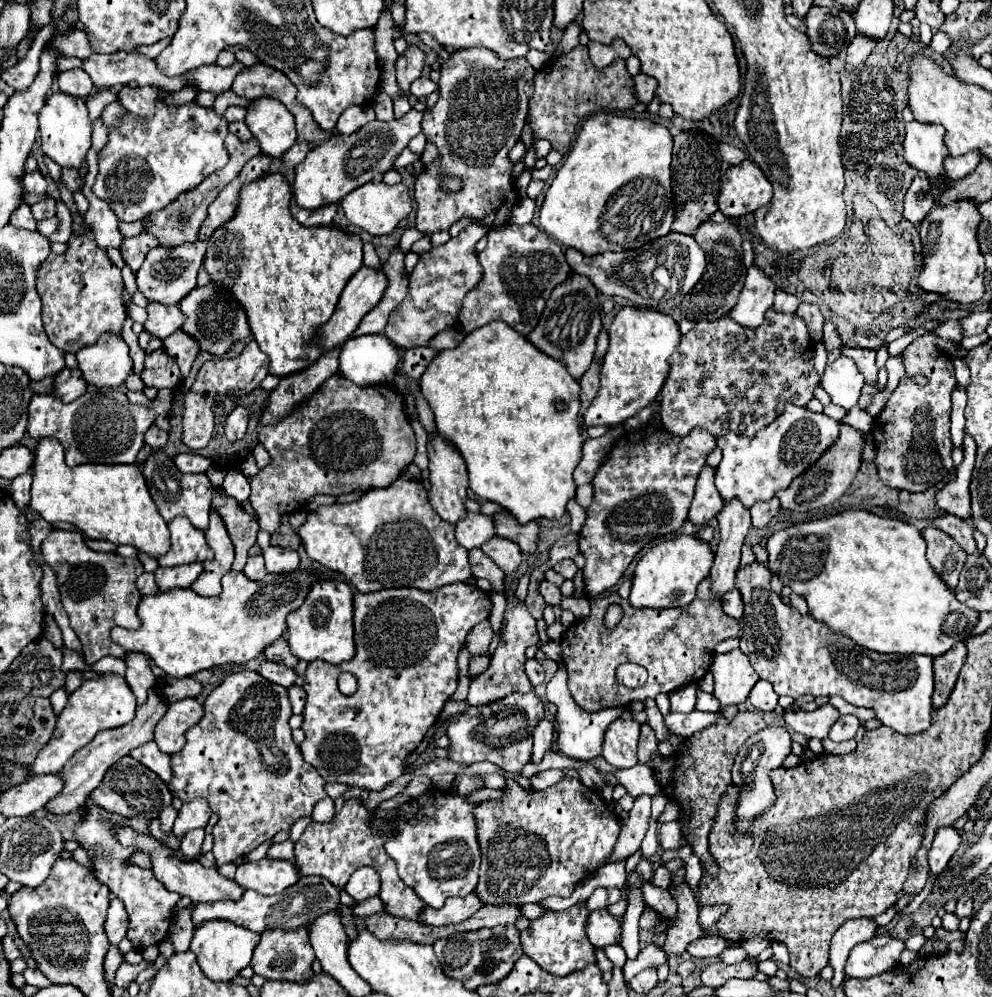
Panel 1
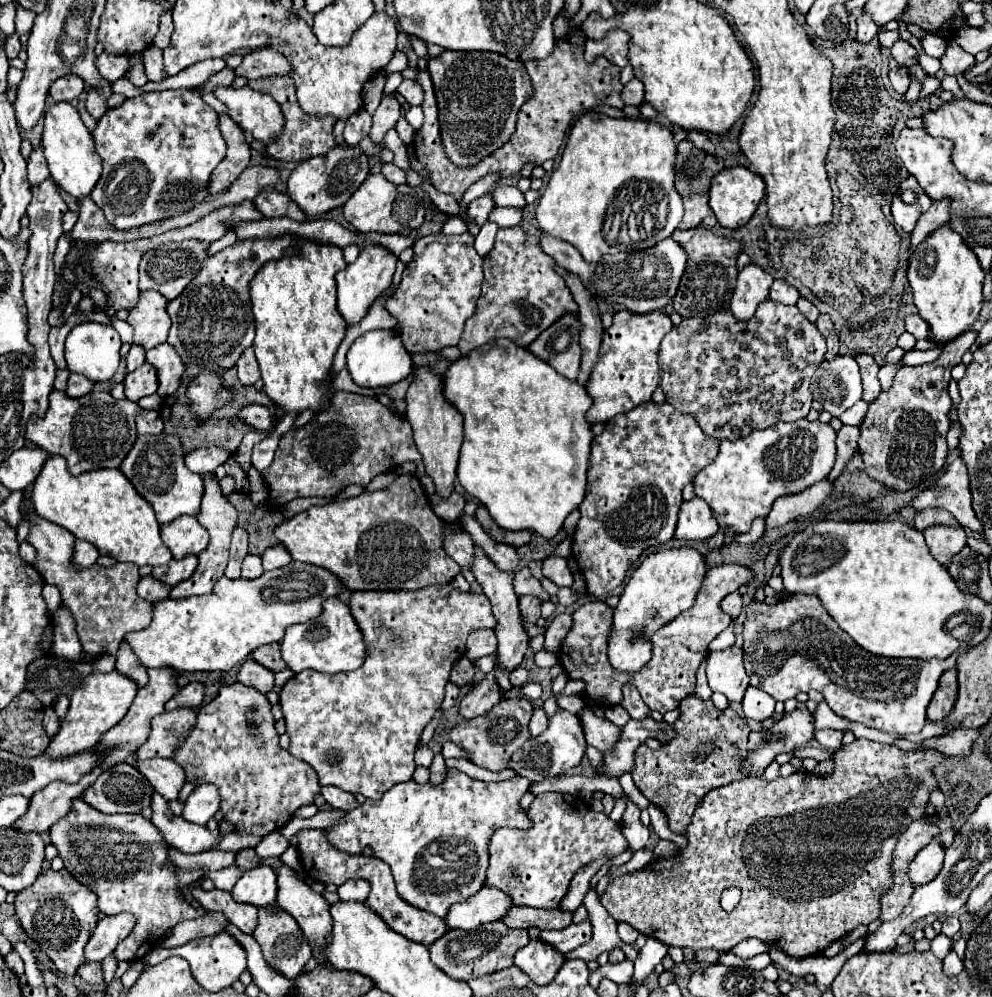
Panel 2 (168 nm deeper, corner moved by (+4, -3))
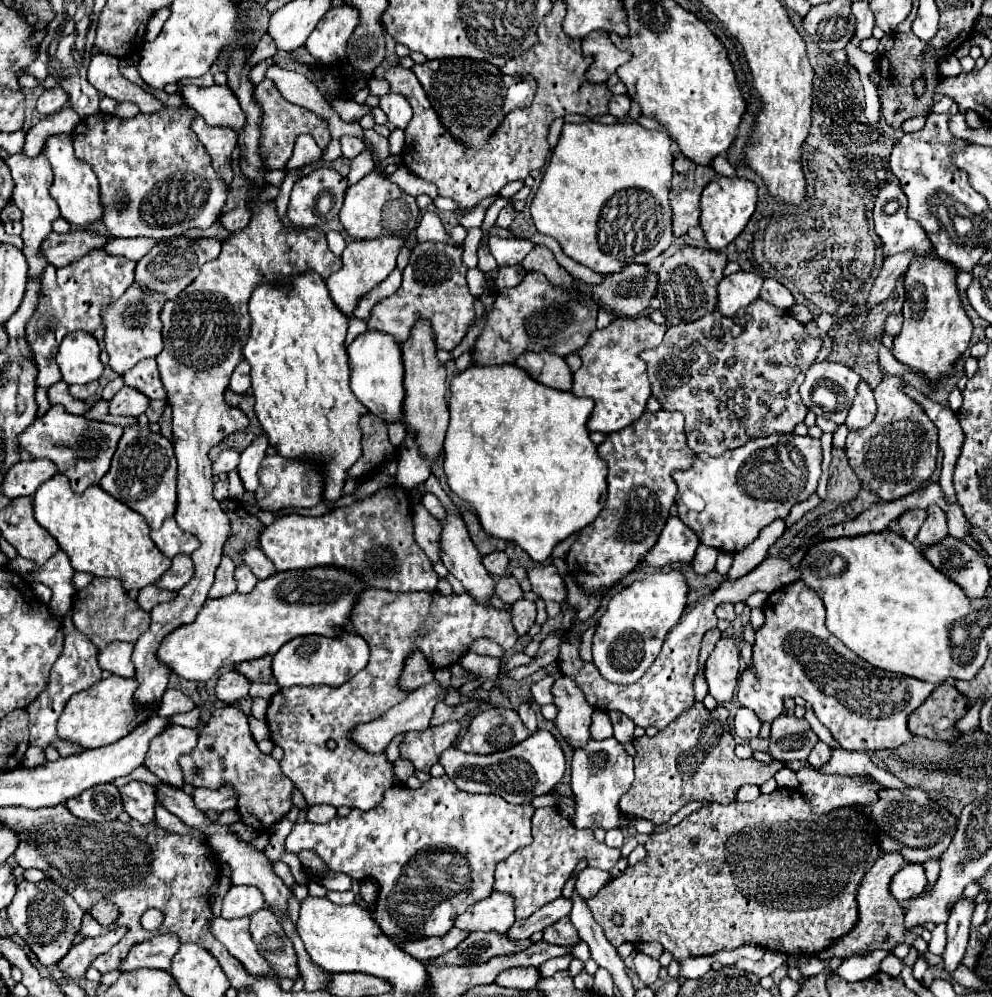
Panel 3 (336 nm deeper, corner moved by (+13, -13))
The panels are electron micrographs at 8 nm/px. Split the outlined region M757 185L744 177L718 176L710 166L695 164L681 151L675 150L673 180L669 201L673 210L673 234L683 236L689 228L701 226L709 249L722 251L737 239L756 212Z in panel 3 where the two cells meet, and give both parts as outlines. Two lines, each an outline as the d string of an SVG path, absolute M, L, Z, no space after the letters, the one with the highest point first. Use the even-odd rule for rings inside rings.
M675 150L673 180L669 201L673 210L673 234L683 236L689 228L700 224L701 193L716 178L717 173L710 166L695 164L681 151Z
M716 176L714 180L709 182L700 198L700 224L703 229L705 240L709 244L709 249L722 251L725 246L731 244L737 239L746 224L750 222L756 212L756 204L758 202L757 185L751 180L744 177L725 177Z

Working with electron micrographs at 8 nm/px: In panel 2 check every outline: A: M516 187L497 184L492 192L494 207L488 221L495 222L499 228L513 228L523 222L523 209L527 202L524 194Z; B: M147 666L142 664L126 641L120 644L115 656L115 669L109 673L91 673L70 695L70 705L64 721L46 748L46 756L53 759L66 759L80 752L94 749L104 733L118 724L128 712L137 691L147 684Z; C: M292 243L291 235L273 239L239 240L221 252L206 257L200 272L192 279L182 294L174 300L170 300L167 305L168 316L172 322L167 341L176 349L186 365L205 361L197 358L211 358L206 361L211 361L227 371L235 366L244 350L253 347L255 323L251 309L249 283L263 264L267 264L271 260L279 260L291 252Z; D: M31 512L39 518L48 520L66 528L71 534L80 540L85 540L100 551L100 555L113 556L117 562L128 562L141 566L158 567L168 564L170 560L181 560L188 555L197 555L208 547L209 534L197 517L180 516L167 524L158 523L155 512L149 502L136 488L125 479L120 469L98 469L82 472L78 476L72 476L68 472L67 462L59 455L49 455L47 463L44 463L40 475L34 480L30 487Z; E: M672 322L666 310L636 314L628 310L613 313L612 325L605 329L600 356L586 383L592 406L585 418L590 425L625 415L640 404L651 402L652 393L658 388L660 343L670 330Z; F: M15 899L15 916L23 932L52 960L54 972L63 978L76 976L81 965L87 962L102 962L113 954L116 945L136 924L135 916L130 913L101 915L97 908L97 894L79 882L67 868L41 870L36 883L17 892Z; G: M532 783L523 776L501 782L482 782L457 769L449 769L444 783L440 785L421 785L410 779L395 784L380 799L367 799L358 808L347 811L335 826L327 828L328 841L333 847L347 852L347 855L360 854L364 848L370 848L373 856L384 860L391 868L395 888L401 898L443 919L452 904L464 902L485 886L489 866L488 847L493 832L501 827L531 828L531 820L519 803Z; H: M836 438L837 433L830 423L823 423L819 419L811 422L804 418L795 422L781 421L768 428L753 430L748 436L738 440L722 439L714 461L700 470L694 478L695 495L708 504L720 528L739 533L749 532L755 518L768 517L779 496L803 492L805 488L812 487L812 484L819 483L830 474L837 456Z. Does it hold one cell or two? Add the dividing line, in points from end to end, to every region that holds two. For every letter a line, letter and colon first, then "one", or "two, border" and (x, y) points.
A: two, border (494, 206), (517, 206), (523, 208)
B: two, border (114, 669), (129, 677), (138, 689)
C: one
D: two, border (161, 525), (161, 541), (173, 558)
E: one
F: two, border (101, 915), (92, 930), (90, 939), (85, 944), (84, 958), (87, 961)
G: one
H: one

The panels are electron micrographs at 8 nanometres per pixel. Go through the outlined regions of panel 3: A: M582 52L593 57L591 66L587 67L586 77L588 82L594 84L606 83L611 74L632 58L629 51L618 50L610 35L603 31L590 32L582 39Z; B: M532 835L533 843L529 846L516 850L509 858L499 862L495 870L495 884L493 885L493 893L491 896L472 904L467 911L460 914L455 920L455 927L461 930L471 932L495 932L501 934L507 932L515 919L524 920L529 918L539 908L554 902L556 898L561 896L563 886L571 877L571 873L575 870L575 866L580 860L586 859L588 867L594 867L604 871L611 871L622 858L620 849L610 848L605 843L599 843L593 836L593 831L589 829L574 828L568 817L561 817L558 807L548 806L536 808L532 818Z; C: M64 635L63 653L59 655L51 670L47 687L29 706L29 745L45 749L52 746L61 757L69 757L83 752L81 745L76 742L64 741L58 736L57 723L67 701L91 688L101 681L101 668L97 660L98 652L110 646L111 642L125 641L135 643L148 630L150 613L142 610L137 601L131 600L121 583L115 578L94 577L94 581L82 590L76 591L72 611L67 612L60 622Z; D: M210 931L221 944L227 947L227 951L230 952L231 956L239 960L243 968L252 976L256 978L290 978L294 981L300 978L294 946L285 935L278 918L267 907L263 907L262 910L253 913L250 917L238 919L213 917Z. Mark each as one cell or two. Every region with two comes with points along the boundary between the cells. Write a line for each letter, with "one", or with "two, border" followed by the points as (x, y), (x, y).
A: one
B: two, border (494, 891), (510, 895), (513, 899), (513, 914), (515, 918)
C: two, border (72, 611), (71, 621), (74, 627), (100, 650)
D: two, border (250, 917), (248, 926), (250, 938), (256, 945), (258, 953), (272, 967), (278, 978)

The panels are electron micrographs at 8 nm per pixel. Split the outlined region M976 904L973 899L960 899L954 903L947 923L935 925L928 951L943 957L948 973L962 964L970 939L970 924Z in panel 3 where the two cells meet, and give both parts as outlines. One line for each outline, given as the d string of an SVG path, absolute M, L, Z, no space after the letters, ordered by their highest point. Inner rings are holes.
M960 899L954 903L947 919L947 942L943 952L943 966L948 973L962 964L970 939L970 924L976 904L973 899Z
M946 923L935 925L932 931L931 941L929 942L928 951L931 954L943 955L947 942Z

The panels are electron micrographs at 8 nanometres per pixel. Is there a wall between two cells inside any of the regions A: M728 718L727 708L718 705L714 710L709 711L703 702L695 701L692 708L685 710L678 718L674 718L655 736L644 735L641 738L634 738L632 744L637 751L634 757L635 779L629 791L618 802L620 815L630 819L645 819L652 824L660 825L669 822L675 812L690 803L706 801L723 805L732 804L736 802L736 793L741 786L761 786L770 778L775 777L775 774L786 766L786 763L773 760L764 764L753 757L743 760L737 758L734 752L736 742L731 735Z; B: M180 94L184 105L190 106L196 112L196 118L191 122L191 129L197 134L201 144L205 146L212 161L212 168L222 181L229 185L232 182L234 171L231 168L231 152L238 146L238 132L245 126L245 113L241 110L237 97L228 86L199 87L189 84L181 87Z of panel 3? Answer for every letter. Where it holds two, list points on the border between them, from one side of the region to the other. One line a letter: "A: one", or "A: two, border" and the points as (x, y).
A: one
B: two, border (196, 115), (198, 114), (209, 125), (228, 126), (237, 133)

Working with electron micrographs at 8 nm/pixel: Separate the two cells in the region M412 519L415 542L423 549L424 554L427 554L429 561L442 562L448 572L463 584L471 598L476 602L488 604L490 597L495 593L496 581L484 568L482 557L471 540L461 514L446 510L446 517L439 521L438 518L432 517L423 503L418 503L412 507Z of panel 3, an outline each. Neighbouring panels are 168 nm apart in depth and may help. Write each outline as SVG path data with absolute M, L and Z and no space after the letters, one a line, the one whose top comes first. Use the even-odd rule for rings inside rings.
M423 503L412 507L414 538L419 547L427 554L430 562L440 561L441 523L438 518L425 509Z
M446 510L446 517L440 523L440 562L444 564L450 574L453 574L463 584L463 588L471 598L475 599L476 602L488 604L490 597L495 593L496 581L492 574L489 574L484 568L482 557L471 540L461 514Z

